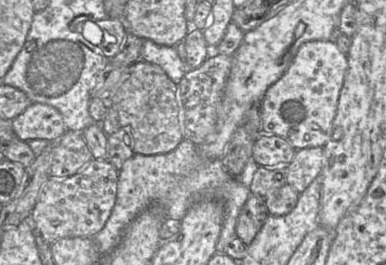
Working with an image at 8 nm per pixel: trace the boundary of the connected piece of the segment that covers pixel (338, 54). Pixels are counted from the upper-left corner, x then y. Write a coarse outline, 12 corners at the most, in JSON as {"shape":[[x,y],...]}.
{"shape":[[303,43],[264,95],[262,133],[296,150],[330,138],[347,69]]}

